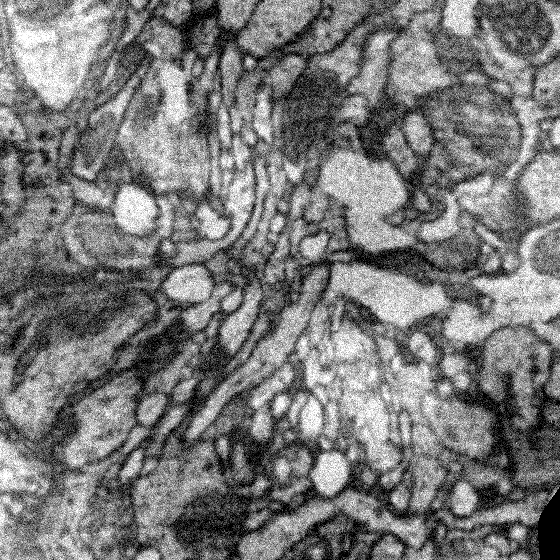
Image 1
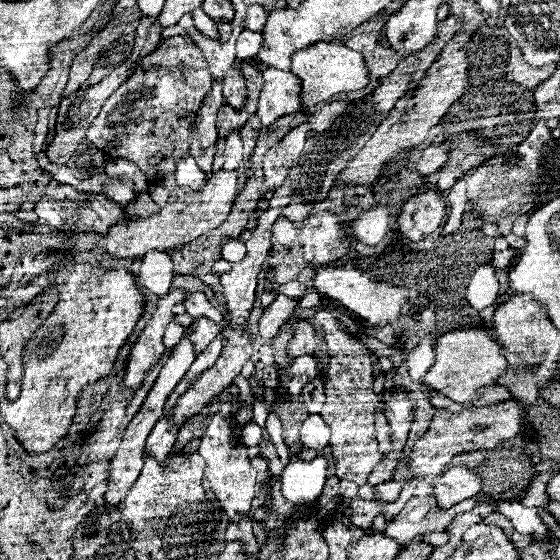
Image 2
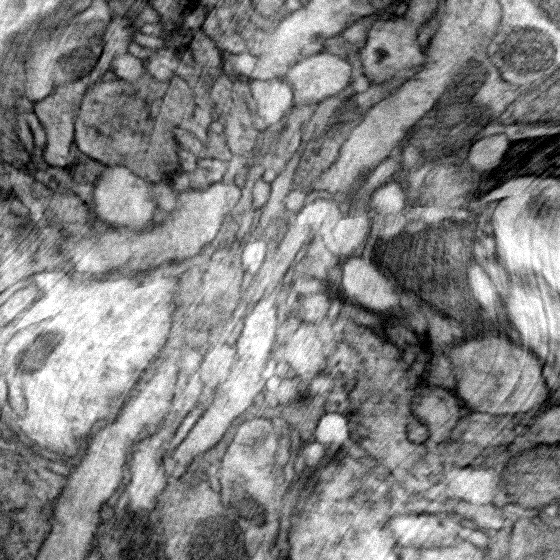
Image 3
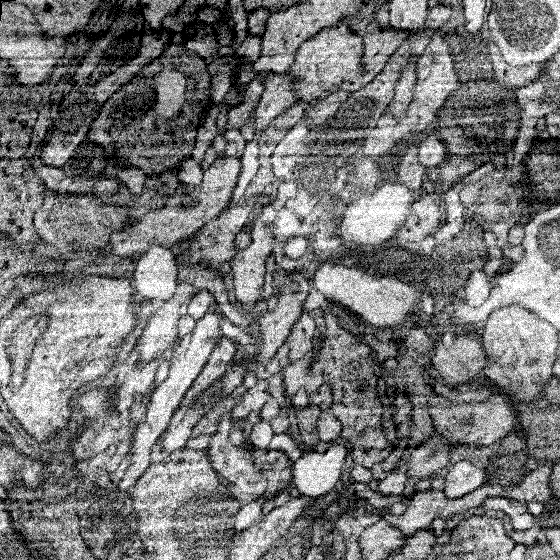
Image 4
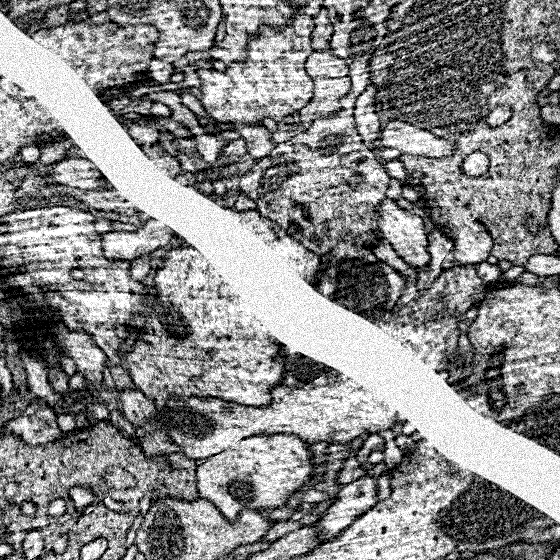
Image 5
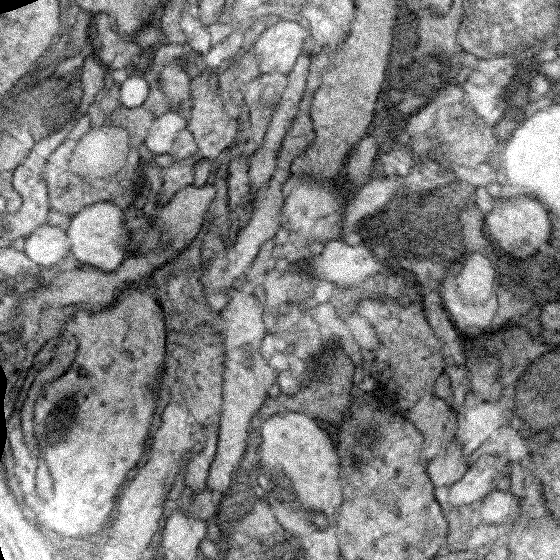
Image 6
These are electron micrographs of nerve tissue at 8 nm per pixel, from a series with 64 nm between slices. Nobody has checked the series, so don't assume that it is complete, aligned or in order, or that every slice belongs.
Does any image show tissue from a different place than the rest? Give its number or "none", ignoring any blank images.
5

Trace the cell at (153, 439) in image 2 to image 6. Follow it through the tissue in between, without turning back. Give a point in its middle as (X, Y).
(203, 506)

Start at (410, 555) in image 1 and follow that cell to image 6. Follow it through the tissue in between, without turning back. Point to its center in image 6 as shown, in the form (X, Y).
(498, 509)

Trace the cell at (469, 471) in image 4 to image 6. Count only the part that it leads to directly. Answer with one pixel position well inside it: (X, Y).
(477, 423)

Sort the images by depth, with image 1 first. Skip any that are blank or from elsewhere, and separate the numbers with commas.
1, 4, 2, 3, 6

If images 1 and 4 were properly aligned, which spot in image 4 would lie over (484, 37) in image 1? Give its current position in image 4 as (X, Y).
(491, 34)

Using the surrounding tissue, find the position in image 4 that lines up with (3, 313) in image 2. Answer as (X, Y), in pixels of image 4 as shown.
(0, 320)

